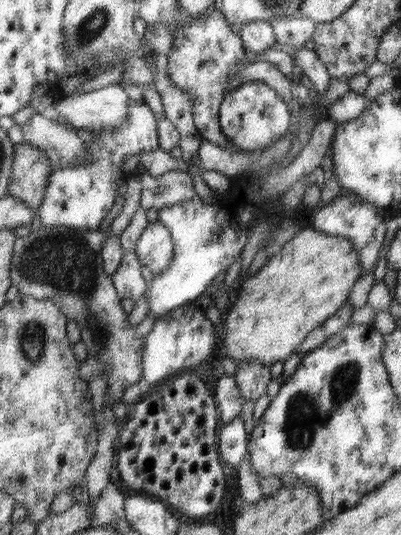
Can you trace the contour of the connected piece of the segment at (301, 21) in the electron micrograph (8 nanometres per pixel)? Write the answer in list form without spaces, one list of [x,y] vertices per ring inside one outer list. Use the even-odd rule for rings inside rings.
[[[285,16],[285,18],[273,20],[271,24],[275,29],[278,43],[290,45],[293,48],[301,48],[305,42],[313,39],[318,26],[313,18],[305,16]]]

